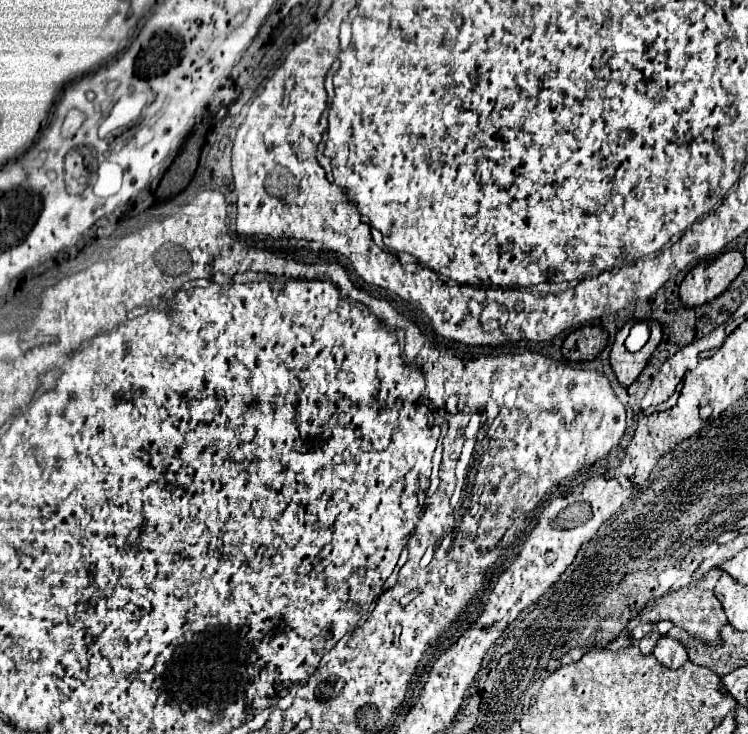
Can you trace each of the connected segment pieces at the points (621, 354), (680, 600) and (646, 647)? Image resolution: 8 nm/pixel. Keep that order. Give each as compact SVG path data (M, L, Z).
M650 320L650 326L652 326L652 336L650 336L650 340L646 342L646 346L640 352L632 354L632 352L628 352L624 348L624 340L626 340L626 336L630 332L630 324L622 326L622 330L618 332L618 336L616 336L614 344L612 344L610 364L612 364L612 368L614 368L616 376L618 376L618 382L622 386L630 386L638 378L638 374L644 370L648 358L652 356L652 352L656 350L656 346L662 340L662 326L660 326L660 322Z
M720 568L706 572L706 576L698 584L688 584L676 592L666 594L658 604L652 606L650 612L642 614L640 618L644 622L650 622L650 624L656 624L660 620L670 620L670 622L674 622L674 626L680 626L680 628L688 630L692 636L698 636L704 644L710 644L710 646L722 644L720 628L726 624L726 614L724 614L720 600L714 596L714 586L716 586L720 576L722 576Z
M650 632L648 636L644 636L644 638L638 642L642 654L652 654L652 648L654 648L654 644L658 642L658 638L660 638L658 632Z

